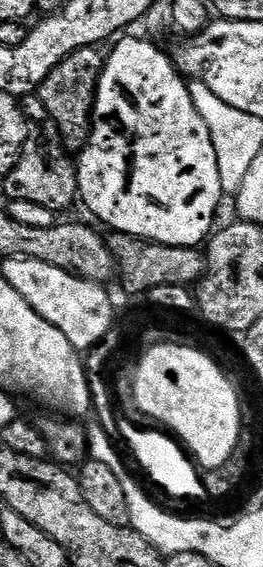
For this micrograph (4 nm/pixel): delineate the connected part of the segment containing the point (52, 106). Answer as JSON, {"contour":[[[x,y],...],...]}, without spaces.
{"contour":[[[97,47],[76,50],[38,87],[36,99],[46,107],[47,117],[58,127],[62,135],[60,144],[67,153],[78,154],[90,141],[90,129],[94,120],[94,99],[102,77],[104,56]]]}

